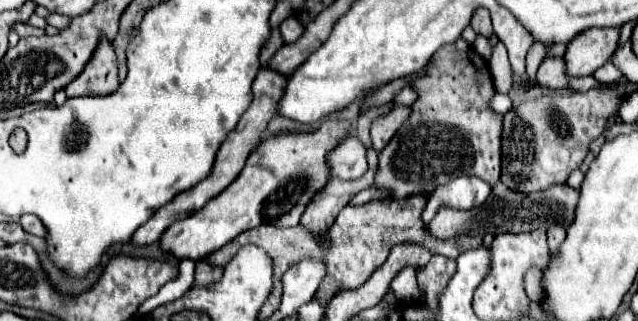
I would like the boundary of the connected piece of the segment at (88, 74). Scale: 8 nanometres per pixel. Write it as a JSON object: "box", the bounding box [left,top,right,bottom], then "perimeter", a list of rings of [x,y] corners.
{"box":[66,40,118,98],"perimeter":[[[102,40],[82,74],[66,88],[68,98],[76,96],[106,96],[118,90],[118,68],[116,54],[108,40]]]}

